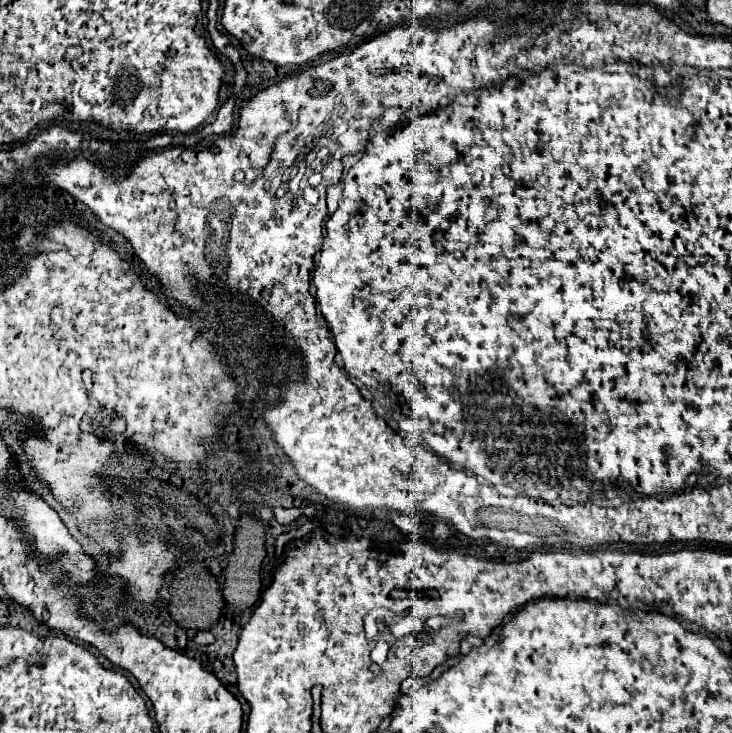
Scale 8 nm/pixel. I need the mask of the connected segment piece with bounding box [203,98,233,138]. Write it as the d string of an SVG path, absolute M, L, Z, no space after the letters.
M233 98L227 100L219 108L215 120L203 128L203 138L209 136L209 134L225 134L225 132L231 130L231 126L233 126Z

